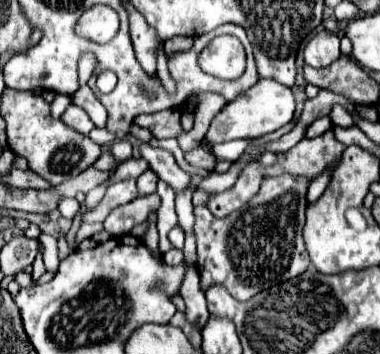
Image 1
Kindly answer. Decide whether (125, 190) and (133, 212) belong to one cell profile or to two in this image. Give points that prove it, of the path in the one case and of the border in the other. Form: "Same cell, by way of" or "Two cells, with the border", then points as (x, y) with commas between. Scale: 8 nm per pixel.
Two cells, with the border (104, 223), (104, 221), (107, 219), (107, 216), (115, 208), (117, 208), (117, 206), (131, 202), (131, 200), (134, 200), (138, 195)

